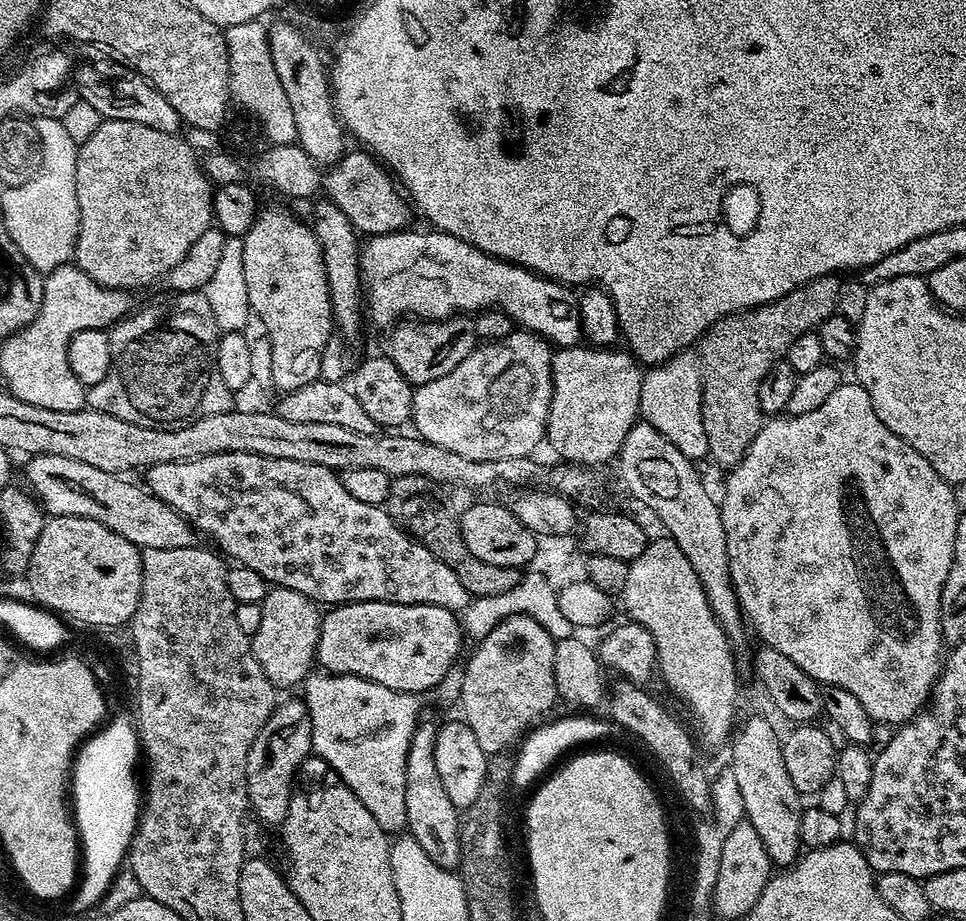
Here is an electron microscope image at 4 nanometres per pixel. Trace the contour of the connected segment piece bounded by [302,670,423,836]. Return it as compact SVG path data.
M314 670L309 673L309 676L302 685L302 699L307 706L308 717L311 720L311 742L313 753L320 757L321 760L326 763L339 774L340 780L343 781L352 793L359 798L359 801L366 806L370 814L374 815L374 820L378 822L378 826L382 827L382 830L388 833L390 836L401 833L408 823L406 818L406 800L405 800L405 786L394 786L394 782L360 782L360 772L358 772L358 762L354 760L354 756L358 758L360 750L362 750L362 744L354 744L356 740L356 728L378 728L382 722L376 722L376 718L384 718L380 716L380 710L378 710L378 716L376 716L376 706L392 706L390 712L386 710L384 714L390 714L390 718L394 720L412 720L412 718L420 718L422 714L422 700L423 697L419 693L414 692L394 692L389 687L382 686L380 683L370 682L368 679L362 679L361 676L356 675L342 675L340 673L329 673L323 670Z

